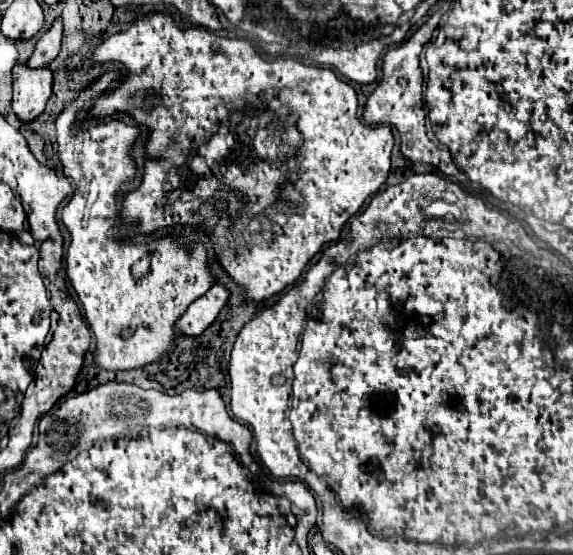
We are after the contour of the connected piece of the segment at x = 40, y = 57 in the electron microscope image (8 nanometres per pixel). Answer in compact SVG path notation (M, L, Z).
M55 19L55 23L51 25L51 29L41 35L41 39L37 41L35 53L29 57L27 65L31 69L39 69L39 67L47 67L57 55L59 55L59 47L61 47L61 19Z

